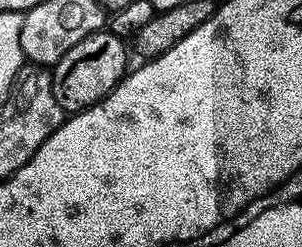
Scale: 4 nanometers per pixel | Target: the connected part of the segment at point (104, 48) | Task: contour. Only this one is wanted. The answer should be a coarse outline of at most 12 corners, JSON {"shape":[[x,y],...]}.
{"shape":[[123,37],[76,42],[50,72],[63,113],[99,104],[128,71]]}

